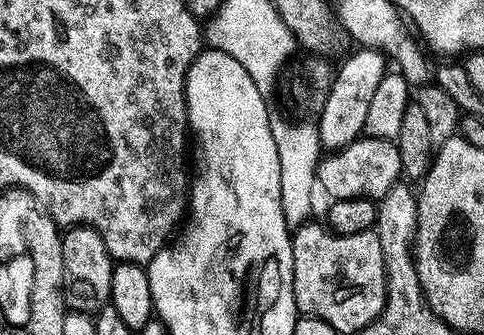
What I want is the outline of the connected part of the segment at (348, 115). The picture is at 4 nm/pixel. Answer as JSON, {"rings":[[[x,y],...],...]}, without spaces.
{"rings":[[[355,48],[339,65],[334,75],[334,86],[328,93],[328,103],[316,115],[320,143],[326,151],[343,149],[348,143],[363,136],[368,119],[368,107],[380,79],[384,79],[388,72],[386,54],[370,48]]]}

